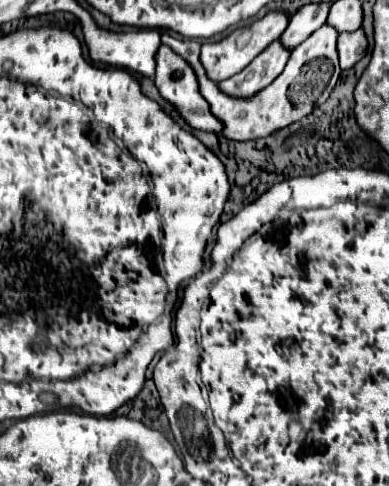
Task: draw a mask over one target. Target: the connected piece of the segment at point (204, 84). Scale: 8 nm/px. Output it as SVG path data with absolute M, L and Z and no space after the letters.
M322 25L318 31L314 31L304 43L300 43L292 51L284 71L266 89L262 89L260 93L256 93L250 99L234 101L232 97L224 97L224 93L220 93L220 89L216 89L214 81L208 81L204 67L200 65L200 59L198 59L198 55L200 55L198 41L192 41L192 39L182 41L182 39L176 39L168 33L162 33L162 43L168 45L172 51L176 51L194 69L194 73L198 77L198 85L200 85L200 95L208 101L212 115L222 121L222 125L224 125L222 137L226 137L230 141L250 141L250 139L268 137L274 131L284 129L288 125L300 121L302 117L306 117L310 113L310 107L304 107L304 103L314 105L314 109L320 107L322 105L320 97L332 81L334 67L336 67L336 77L340 73L338 61L336 61L336 39L338 39L338 33L332 27Z

